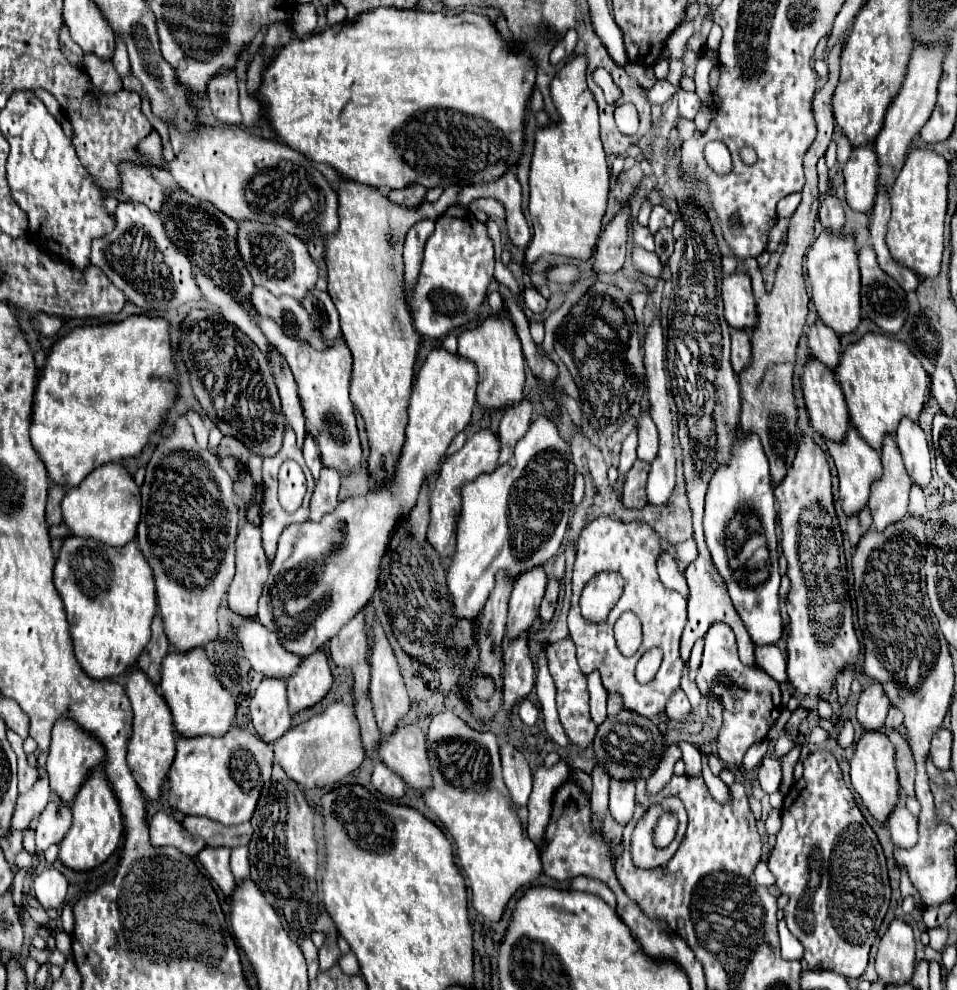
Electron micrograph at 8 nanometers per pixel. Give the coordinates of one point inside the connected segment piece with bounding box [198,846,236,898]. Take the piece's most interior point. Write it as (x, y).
(216, 860)

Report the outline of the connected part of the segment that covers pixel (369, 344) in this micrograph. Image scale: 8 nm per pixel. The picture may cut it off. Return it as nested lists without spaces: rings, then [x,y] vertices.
[[[340,178],[338,192],[338,218],[340,226],[336,234],[324,236],[324,260],[328,270],[328,294],[334,300],[334,306],[340,314],[340,326],[342,336],[352,352],[352,378],[350,378],[350,398],[358,412],[362,414],[366,422],[366,432],[370,440],[370,458],[368,458],[368,470],[374,480],[374,484],[382,482],[384,478],[390,480],[390,474],[394,470],[394,462],[398,460],[404,444],[404,428],[408,424],[408,404],[410,404],[410,390],[414,382],[414,362],[418,356],[420,346],[420,334],[412,326],[412,318],[404,300],[404,258],[402,258],[402,246],[406,240],[406,234],[418,218],[434,218],[438,220],[440,214],[456,204],[460,186],[450,186],[444,190],[438,202],[428,204],[424,202],[420,208],[402,208],[380,190],[374,190],[366,184],[354,184],[354,180]]]

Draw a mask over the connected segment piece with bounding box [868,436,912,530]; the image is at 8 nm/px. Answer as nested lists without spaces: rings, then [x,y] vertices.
[[[892,436],[884,438],[882,446],[882,466],[884,474],[880,480],[872,484],[870,494],[870,512],[872,512],[872,528],[884,530],[886,526],[900,522],[906,516],[908,492],[912,488],[912,480],[904,470],[904,462],[900,450]]]

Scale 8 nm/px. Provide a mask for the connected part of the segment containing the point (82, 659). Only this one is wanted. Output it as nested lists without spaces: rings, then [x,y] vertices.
[[[68,536],[60,548],[54,566],[54,586],[64,602],[66,620],[70,624],[70,638],[74,646],[74,656],[82,670],[94,680],[116,678],[126,674],[138,660],[144,646],[150,642],[150,624],[156,614],[156,586],[154,572],[150,564],[140,554],[136,542],[114,548],[106,546],[94,538]]]

